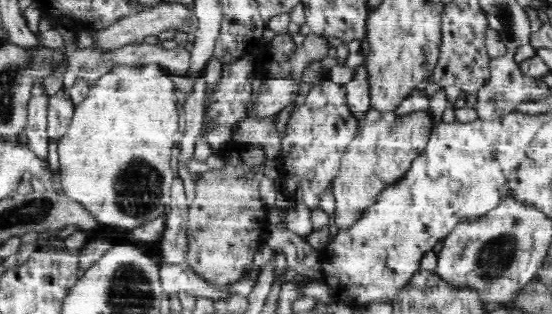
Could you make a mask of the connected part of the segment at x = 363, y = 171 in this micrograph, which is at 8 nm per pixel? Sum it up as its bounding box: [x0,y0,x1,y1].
[332,106,436,227]

